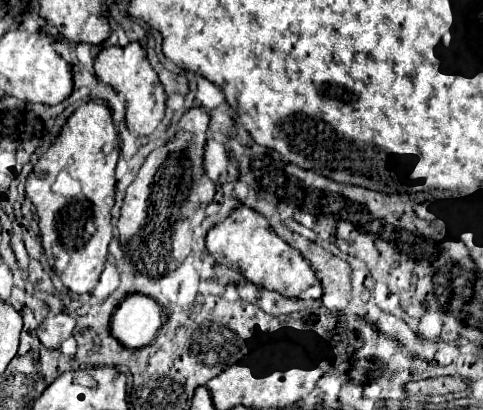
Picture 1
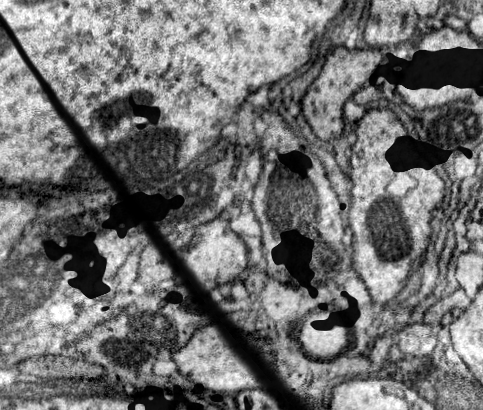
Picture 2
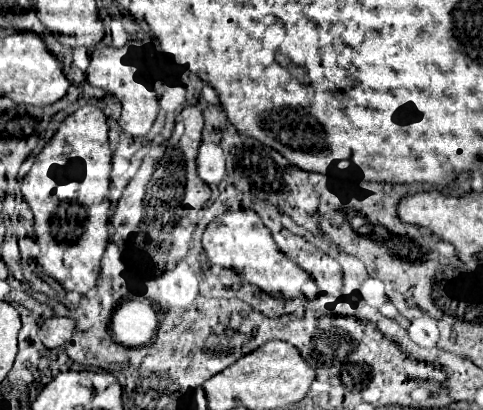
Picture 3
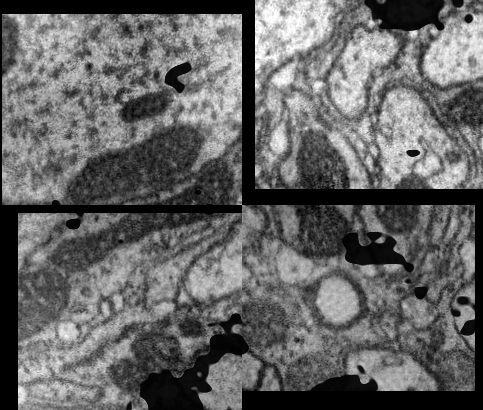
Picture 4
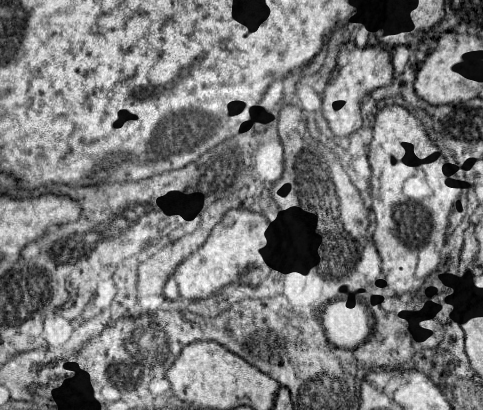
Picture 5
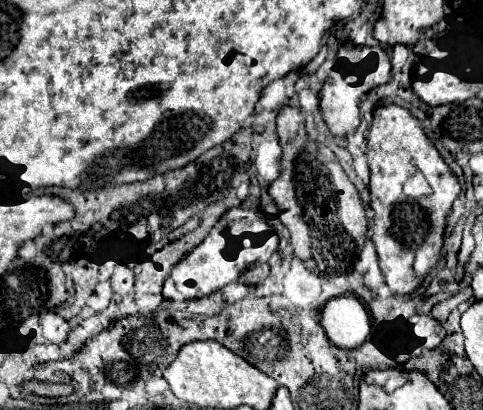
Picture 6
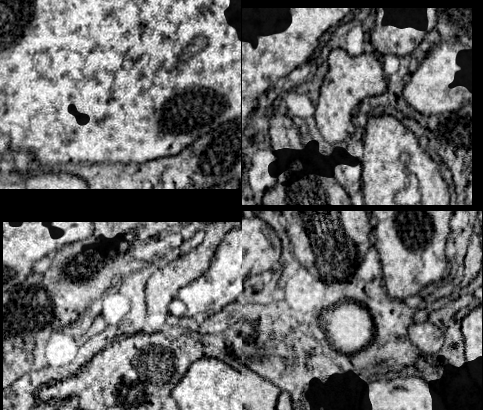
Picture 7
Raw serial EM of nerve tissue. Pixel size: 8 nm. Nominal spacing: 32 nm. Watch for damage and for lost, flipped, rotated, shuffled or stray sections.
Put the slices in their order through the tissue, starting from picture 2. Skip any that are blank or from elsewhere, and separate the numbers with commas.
2, 4, 1, 6, 5, 3, 7

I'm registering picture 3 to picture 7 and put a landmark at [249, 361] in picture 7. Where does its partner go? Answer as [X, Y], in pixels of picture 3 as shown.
[232, 356]

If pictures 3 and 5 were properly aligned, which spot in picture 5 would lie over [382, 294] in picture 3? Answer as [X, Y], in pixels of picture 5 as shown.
[100, 294]

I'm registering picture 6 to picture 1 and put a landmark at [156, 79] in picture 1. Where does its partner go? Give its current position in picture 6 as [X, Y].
[326, 79]

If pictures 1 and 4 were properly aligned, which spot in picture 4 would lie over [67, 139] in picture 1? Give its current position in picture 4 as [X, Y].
[428, 122]

